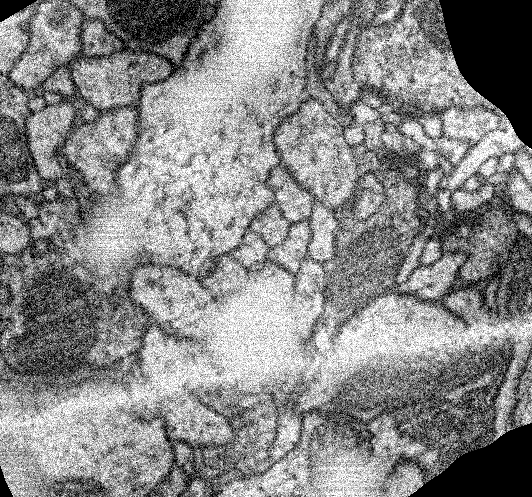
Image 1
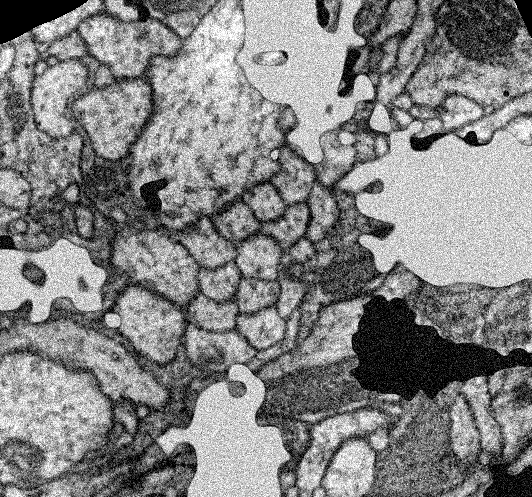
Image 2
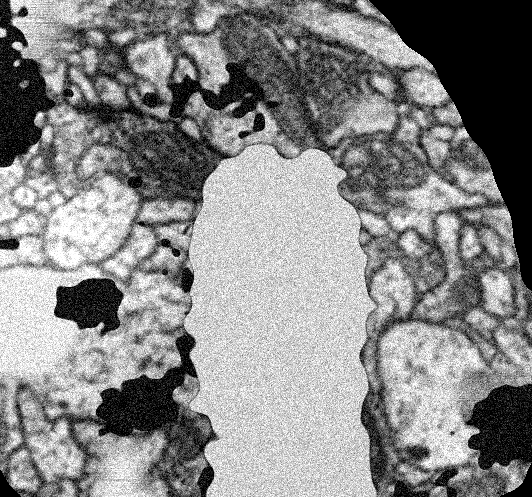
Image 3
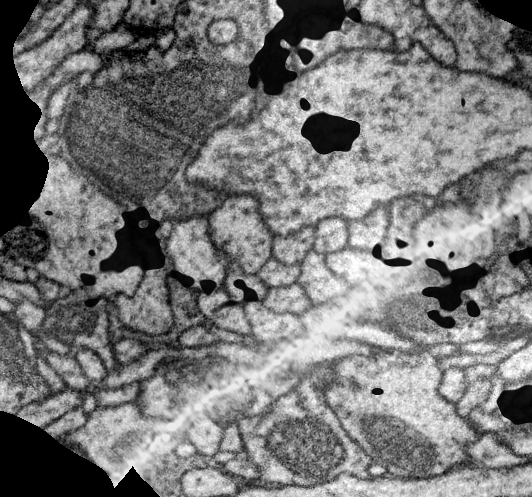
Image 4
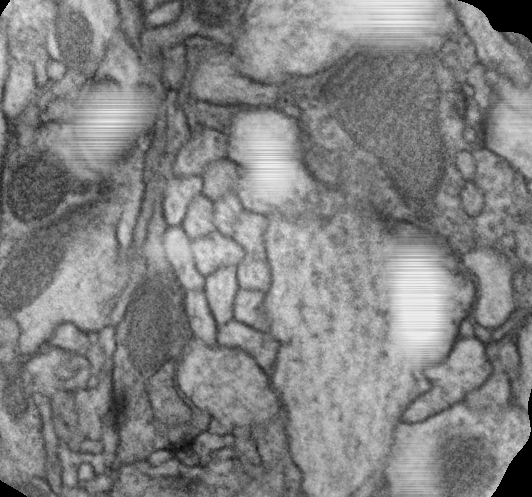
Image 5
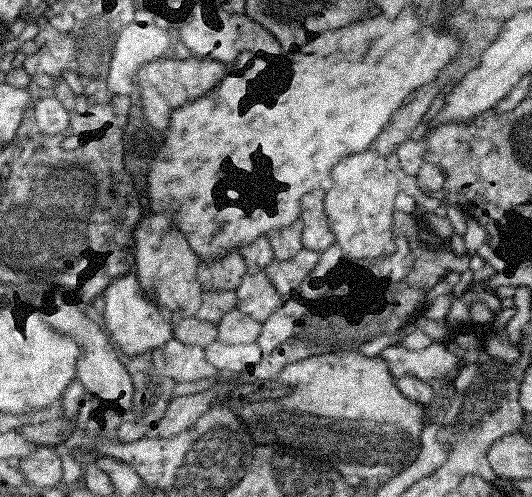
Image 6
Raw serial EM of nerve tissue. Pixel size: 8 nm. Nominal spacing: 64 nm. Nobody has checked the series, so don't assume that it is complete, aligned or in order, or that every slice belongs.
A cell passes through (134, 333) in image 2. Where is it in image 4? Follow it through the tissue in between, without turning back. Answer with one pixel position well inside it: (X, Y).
(200, 266)

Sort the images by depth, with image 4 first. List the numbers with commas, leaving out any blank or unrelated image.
4, 5, 3, 6, 1, 2

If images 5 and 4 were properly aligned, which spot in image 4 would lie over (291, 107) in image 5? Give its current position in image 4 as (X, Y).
(164, 224)

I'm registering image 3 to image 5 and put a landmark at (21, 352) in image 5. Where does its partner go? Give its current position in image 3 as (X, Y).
(178, 29)

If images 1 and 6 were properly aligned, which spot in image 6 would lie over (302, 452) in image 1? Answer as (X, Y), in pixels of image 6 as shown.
(181, 443)

